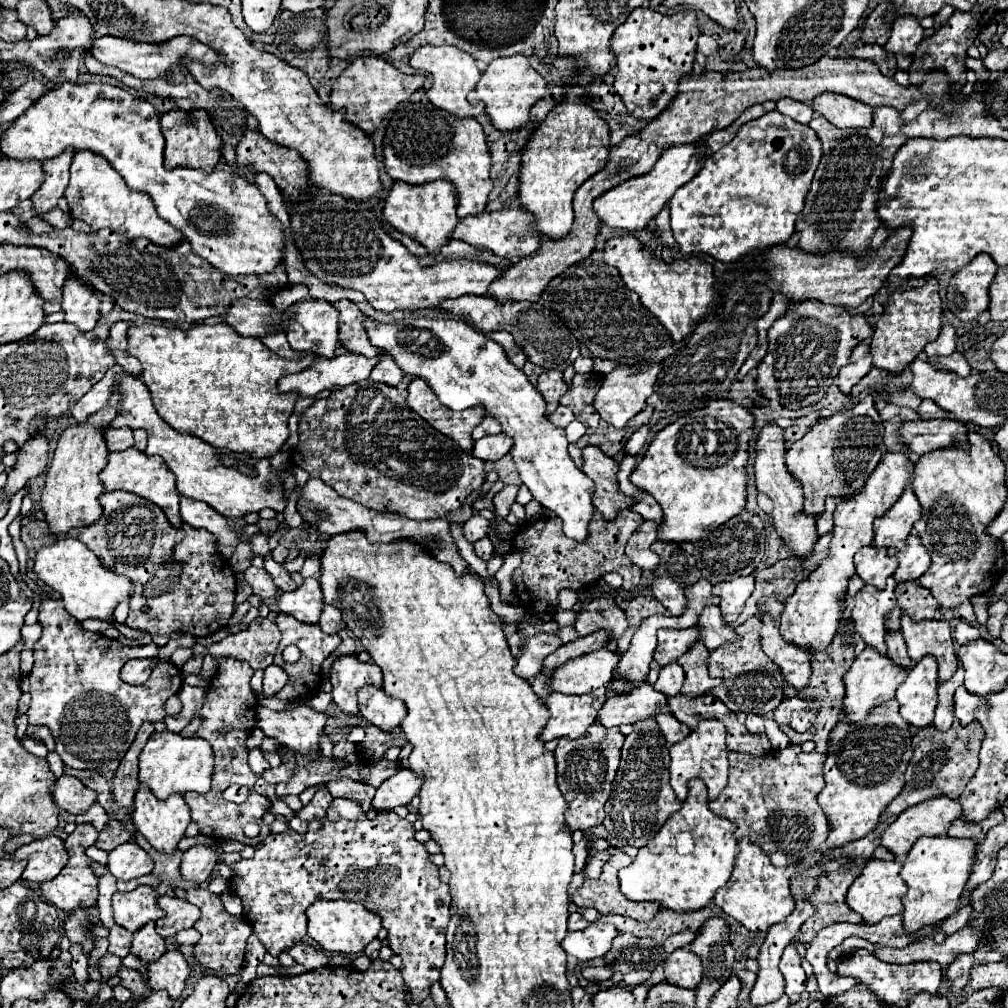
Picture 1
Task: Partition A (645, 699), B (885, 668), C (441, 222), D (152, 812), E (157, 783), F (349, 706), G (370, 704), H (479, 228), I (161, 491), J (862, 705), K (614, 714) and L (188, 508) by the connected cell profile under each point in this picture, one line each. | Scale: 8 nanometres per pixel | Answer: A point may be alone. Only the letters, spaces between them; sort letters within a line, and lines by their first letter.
A K
B J
C
D
E
F
G
H
I
L

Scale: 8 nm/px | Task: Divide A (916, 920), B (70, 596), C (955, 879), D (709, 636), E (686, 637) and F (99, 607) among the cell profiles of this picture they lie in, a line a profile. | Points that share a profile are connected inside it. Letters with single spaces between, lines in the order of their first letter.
A C
B F
D
E

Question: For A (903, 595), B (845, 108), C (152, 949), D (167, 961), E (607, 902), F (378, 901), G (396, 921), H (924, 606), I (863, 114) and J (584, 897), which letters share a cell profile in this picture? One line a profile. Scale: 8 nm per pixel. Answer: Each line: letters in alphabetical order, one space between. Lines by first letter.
A H
B I
C
D
E J
F G

